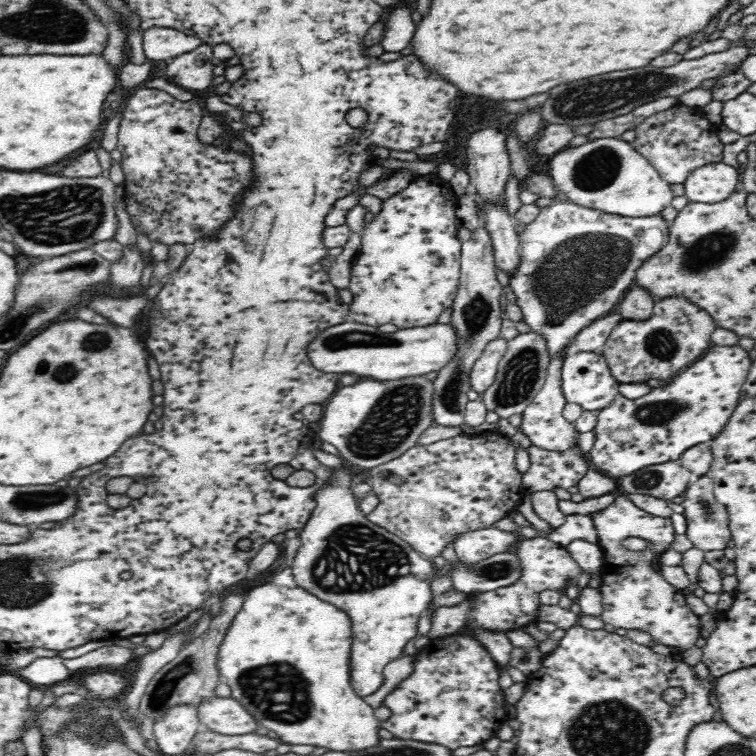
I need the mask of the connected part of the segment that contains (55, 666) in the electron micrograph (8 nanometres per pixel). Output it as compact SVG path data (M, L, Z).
M60 655L54 657L42 657L36 659L31 665L25 669L19 669L13 666L13 674L18 674L26 681L29 681L33 686L42 685L53 686L58 685L69 678L71 678L74 673L70 672L63 663L63 658Z

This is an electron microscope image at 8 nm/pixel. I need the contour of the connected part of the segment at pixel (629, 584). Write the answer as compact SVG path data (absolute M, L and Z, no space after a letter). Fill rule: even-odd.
M617 495L616 500L601 513L591 515L602 541L604 564L602 574L602 602L604 603L601 618L604 623L613 624L616 628L626 630L640 629L661 642L676 649L690 648L700 638L700 619L690 610L686 596L658 574L658 559L654 556L670 549L674 540L674 529L670 519L652 516L636 508L625 496ZM627 536L647 537L648 548L644 552L632 552L621 545Z

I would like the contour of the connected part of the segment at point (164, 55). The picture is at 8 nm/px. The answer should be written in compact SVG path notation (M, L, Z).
M148 28L142 35L144 52L153 61L172 60L180 54L192 52L203 43L195 35L170 28Z

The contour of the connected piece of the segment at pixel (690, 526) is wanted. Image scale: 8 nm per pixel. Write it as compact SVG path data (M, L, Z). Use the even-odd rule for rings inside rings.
M707 475L695 478L682 496L684 500L681 505L684 507L683 515L687 526L685 535L694 544L694 548L706 553L712 550L726 550L728 542L732 539L730 515L724 504L716 500L713 480Z

